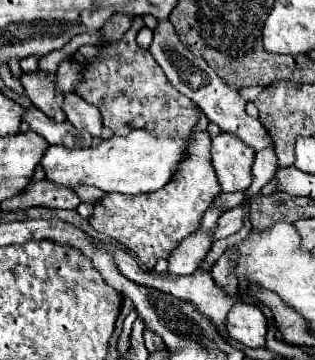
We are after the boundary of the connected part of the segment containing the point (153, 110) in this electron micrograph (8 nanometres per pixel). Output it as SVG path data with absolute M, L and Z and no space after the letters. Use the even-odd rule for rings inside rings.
M134 18L120 42L100 48L98 58L84 66L84 76L88 76L88 104L94 104L102 112L104 126L116 136L126 136L132 130L150 130L158 136L188 136L200 118L200 108L176 92L152 54L136 44L140 28L144 28L144 20Z

